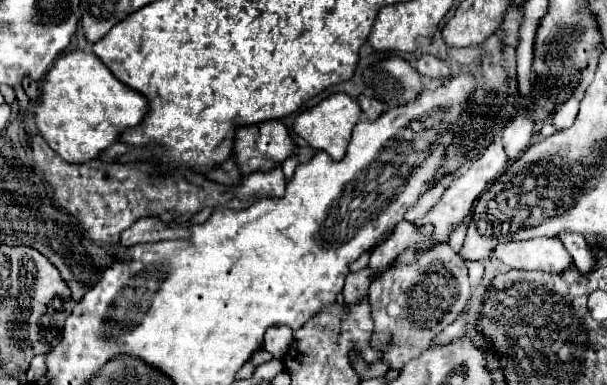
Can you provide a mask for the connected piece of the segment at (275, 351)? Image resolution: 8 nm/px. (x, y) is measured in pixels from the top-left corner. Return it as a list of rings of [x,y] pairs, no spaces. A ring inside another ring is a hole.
[[[273,326],[265,332],[265,344],[263,348],[273,356],[273,358],[283,358],[287,348],[289,348],[289,342],[293,342],[293,330],[289,326]]]

